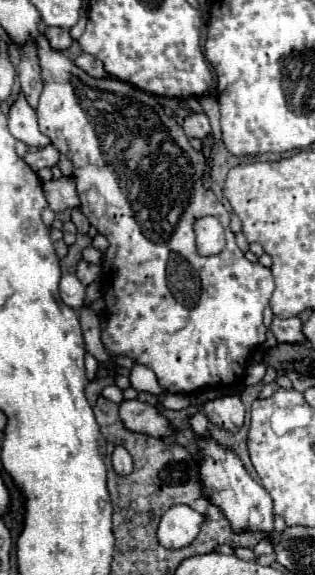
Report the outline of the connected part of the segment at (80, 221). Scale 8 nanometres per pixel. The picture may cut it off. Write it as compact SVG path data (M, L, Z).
M74 208L74 210L72 210L72 222L74 222L74 226L76 226L78 234L88 234L90 224L88 224L86 216L84 216L84 214L82 214L78 208Z

